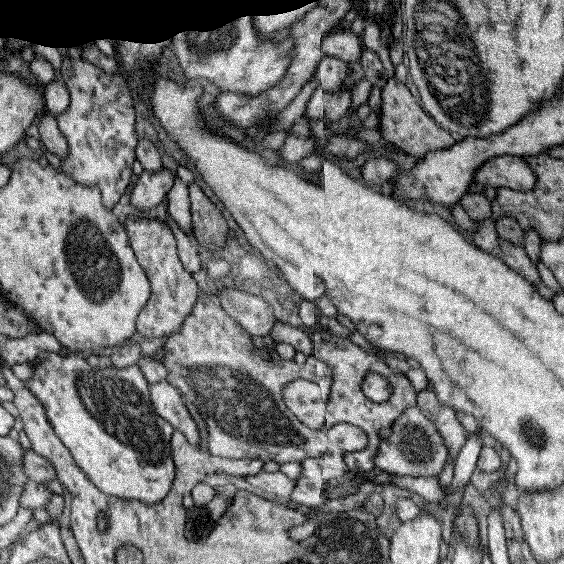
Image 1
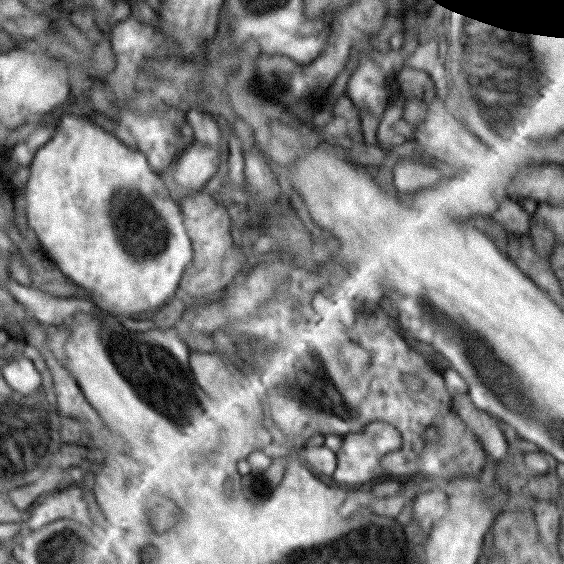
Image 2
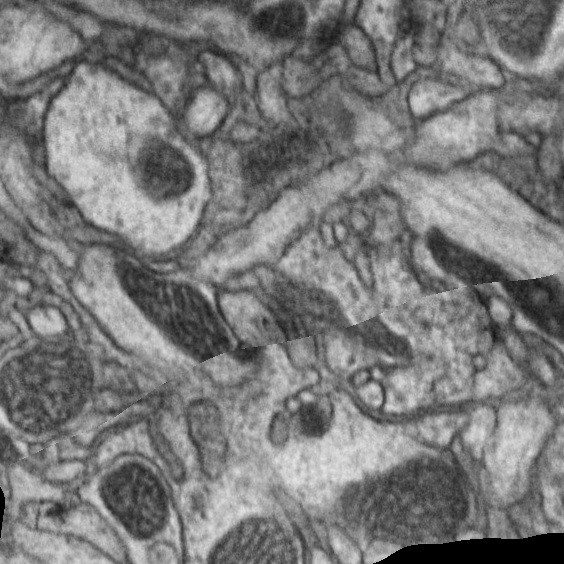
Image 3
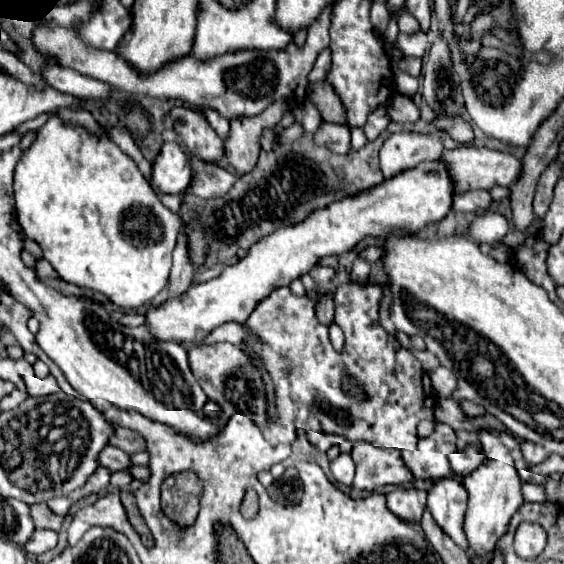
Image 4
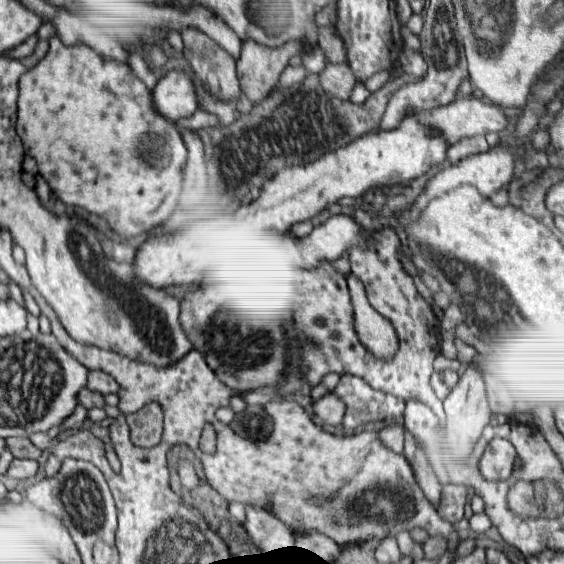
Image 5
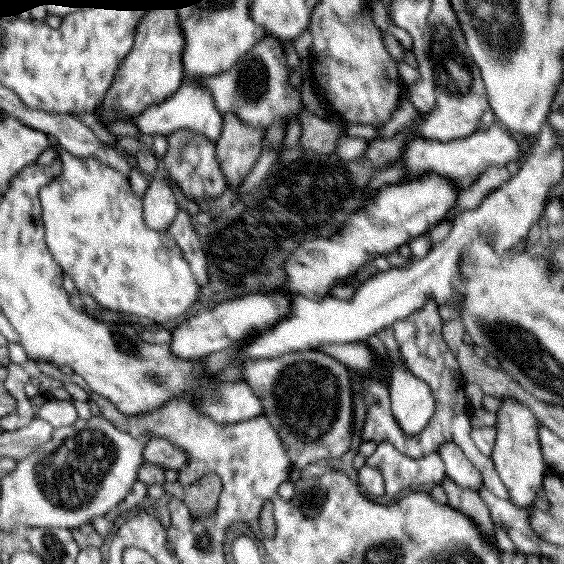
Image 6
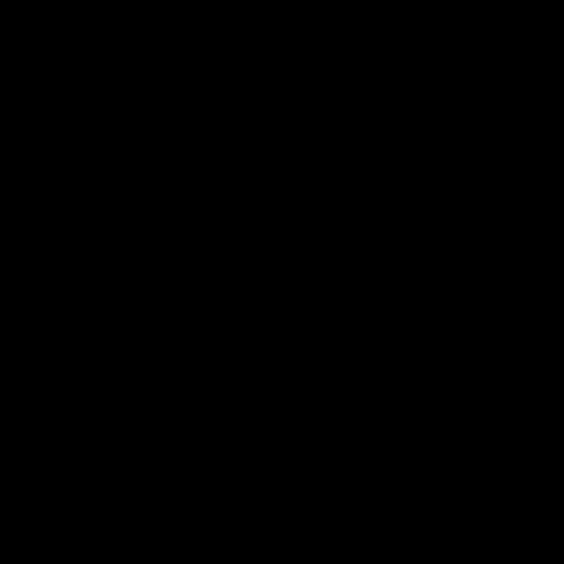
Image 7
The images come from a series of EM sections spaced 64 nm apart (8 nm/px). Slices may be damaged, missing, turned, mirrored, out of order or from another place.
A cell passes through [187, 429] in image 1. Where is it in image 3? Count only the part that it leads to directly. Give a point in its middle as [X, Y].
[254, 322]

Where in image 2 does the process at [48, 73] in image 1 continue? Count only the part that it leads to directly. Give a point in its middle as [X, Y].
[83, 19]

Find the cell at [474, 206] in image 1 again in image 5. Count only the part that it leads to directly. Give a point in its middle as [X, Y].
[467, 146]

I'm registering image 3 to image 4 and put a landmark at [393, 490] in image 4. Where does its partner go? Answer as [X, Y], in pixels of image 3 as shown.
[423, 415]

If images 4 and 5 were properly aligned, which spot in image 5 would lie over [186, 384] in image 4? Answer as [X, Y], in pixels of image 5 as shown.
[174, 331]

